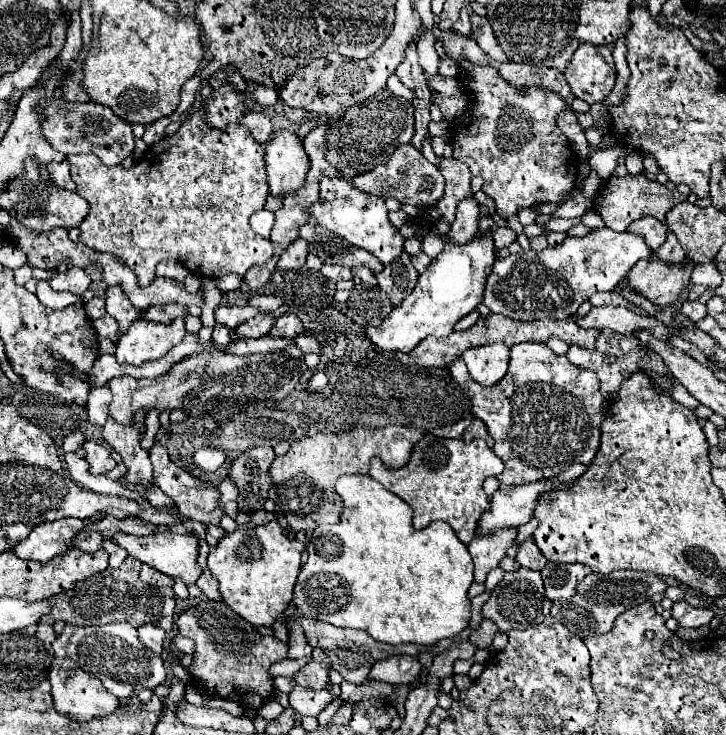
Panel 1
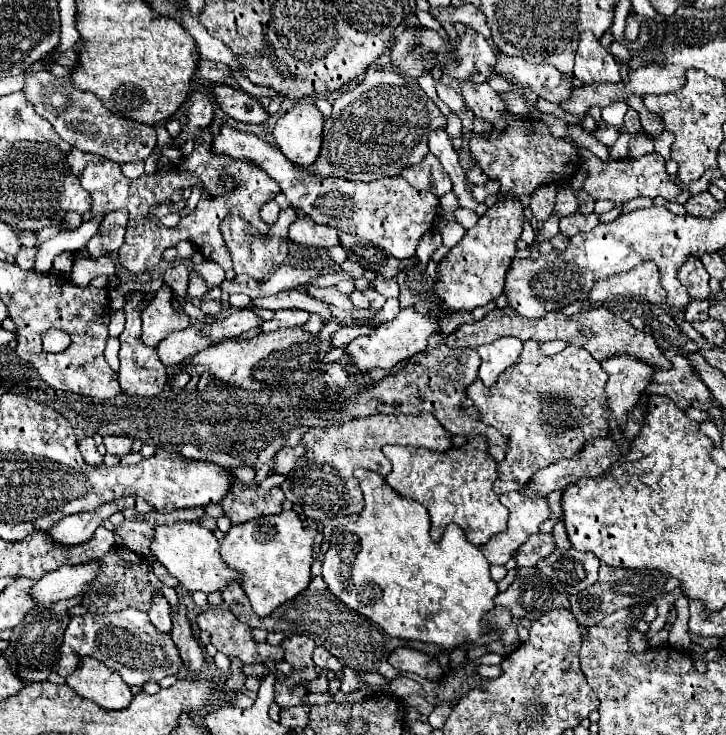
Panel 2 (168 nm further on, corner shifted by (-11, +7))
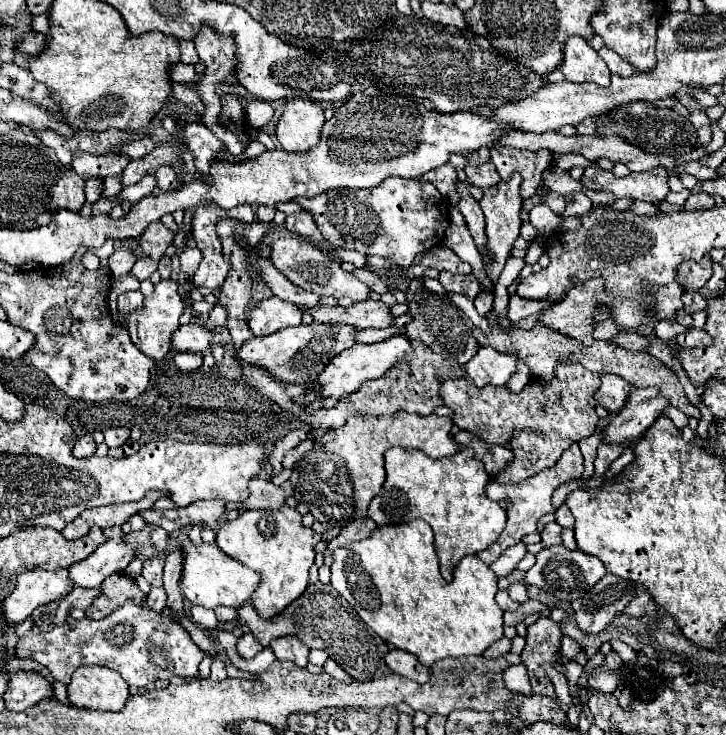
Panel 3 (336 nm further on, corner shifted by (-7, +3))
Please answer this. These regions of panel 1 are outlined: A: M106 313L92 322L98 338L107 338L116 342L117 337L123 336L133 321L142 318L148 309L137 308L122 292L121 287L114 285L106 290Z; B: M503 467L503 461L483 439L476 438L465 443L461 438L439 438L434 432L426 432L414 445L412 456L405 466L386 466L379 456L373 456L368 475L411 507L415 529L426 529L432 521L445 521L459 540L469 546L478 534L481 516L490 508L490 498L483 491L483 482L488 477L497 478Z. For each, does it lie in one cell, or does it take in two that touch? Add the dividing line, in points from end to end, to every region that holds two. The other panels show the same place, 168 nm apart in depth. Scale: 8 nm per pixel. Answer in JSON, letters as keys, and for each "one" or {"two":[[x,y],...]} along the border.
{"A":{"two":[[107,314],[110,314],[116,320],[119,335]]},"B":"one"}

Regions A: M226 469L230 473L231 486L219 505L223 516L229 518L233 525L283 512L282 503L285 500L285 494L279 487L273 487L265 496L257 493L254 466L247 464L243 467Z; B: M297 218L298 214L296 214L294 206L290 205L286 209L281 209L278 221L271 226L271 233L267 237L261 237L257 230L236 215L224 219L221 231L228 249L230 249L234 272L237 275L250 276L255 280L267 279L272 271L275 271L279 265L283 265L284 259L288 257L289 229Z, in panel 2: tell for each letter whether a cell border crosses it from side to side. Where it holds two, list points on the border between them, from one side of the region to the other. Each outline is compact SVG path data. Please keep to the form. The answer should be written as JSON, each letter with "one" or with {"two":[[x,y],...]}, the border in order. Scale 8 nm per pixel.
{"A":"one","B":"one"}

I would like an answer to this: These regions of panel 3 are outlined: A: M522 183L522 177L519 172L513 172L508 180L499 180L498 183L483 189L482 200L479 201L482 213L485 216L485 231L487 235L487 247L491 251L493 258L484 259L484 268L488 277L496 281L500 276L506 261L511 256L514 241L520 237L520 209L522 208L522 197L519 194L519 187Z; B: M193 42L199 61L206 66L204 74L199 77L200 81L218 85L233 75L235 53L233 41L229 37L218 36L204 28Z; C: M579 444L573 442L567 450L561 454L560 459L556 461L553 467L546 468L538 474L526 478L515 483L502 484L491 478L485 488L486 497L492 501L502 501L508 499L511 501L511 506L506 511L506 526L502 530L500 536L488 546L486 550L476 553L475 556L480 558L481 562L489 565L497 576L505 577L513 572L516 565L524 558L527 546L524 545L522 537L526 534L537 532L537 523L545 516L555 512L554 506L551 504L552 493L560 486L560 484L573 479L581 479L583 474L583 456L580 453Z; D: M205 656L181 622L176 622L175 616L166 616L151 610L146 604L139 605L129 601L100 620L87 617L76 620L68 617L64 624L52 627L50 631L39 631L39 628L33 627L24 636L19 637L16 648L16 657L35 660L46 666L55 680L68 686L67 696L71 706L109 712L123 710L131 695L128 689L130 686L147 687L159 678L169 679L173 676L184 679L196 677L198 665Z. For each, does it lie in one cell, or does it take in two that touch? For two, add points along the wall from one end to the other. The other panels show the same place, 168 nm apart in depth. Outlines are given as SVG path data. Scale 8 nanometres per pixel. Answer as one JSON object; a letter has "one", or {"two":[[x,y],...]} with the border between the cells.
{"A":"one","B":"one","C":{"two":[[520,542],[510,545],[489,565]]},"D":{"two":[[67,685],[72,673],[77,668],[87,665],[102,665],[113,669],[128,687]]}}

